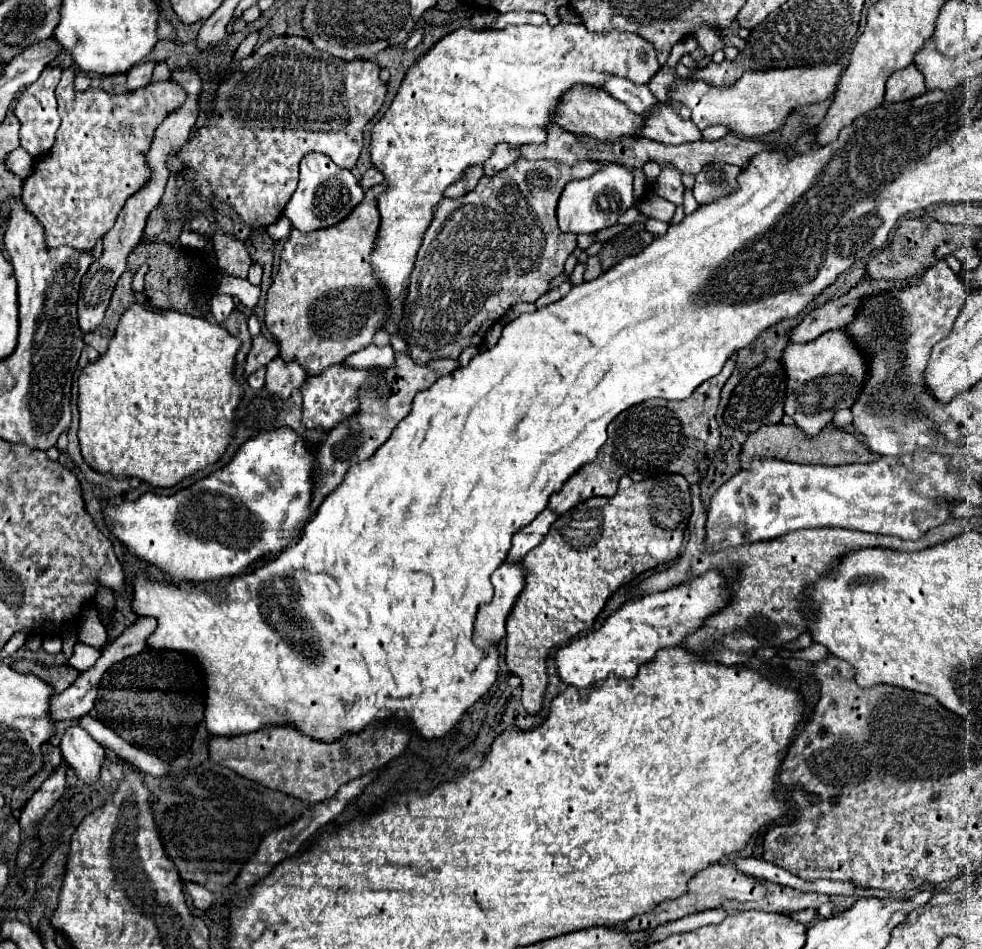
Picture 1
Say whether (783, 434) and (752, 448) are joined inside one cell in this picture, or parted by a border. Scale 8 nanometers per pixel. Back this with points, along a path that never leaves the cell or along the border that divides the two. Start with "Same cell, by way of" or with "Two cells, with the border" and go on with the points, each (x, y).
Same cell, by way of (750, 445)

